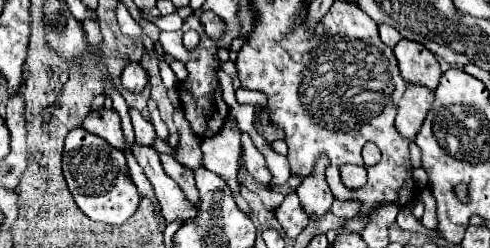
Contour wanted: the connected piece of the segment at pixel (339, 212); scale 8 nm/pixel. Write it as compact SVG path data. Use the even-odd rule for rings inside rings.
M335 200L335 202L333 202L333 214L335 214L335 216L353 218L353 216L357 216L357 210L359 210L359 202L353 202L353 200L349 200L349 202L339 202L339 200Z

